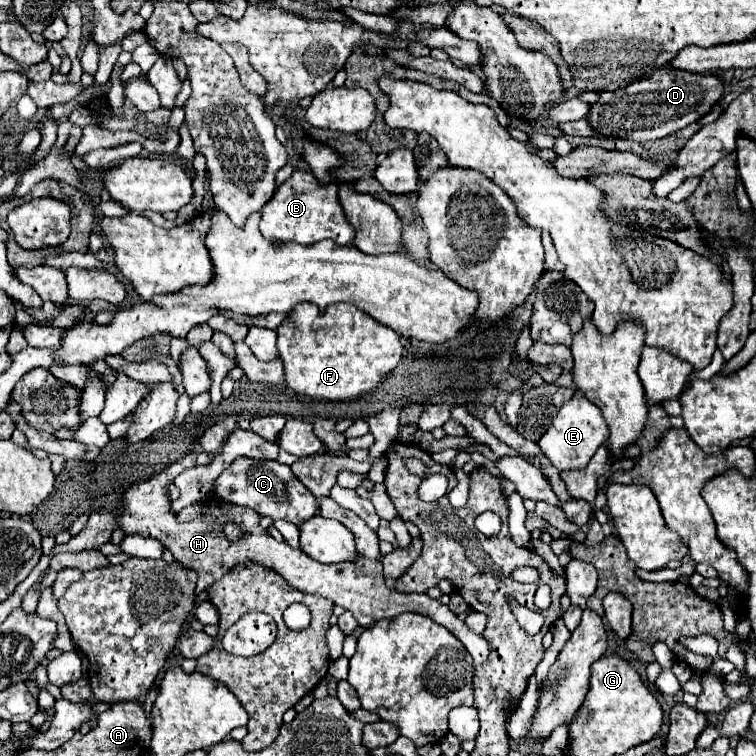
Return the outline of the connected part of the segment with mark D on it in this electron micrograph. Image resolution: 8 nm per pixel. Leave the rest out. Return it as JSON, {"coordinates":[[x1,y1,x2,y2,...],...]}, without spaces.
{"coordinates":[[656,69,650,77,634,81,632,85,618,91,600,93,600,101,592,105,588,123,596,129,598,135,614,137,614,139,632,139,632,141,654,141,668,137,686,125,704,117,724,95,724,79,716,73,688,73,680,69]]}

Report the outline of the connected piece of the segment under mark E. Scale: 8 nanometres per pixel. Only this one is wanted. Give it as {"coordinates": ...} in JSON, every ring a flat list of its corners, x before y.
{"coordinates":[[572,397,562,405,548,431,540,437,538,447,558,471,574,471,574,469,584,469,592,459,592,455,596,453,596,449,604,445,608,437,610,431,602,417,602,411,586,397]]}

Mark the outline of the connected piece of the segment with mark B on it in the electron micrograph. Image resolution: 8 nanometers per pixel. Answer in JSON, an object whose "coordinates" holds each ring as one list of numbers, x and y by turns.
{"coordinates":[[294,171,292,177,274,191,272,199,262,209,260,231,272,241,294,241,300,245,312,245,322,239,332,239,338,245,348,245,354,239,354,229,346,221,346,215,338,201,338,187,320,185,308,171]]}

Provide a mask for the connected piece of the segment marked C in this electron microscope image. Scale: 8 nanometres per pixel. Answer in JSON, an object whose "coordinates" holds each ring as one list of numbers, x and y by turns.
{"coordinates":[[240,457,216,479,214,491,230,503,250,507,272,519,286,519,294,525,300,525,318,513,316,497,294,477,288,465,278,461,252,461,248,457]]}

